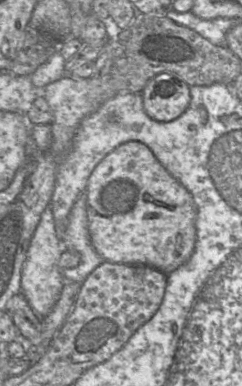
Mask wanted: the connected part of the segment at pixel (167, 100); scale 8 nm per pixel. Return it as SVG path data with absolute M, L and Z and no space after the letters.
M160 73L152 78L142 93L147 115L158 122L179 118L189 107L190 86L171 73Z

